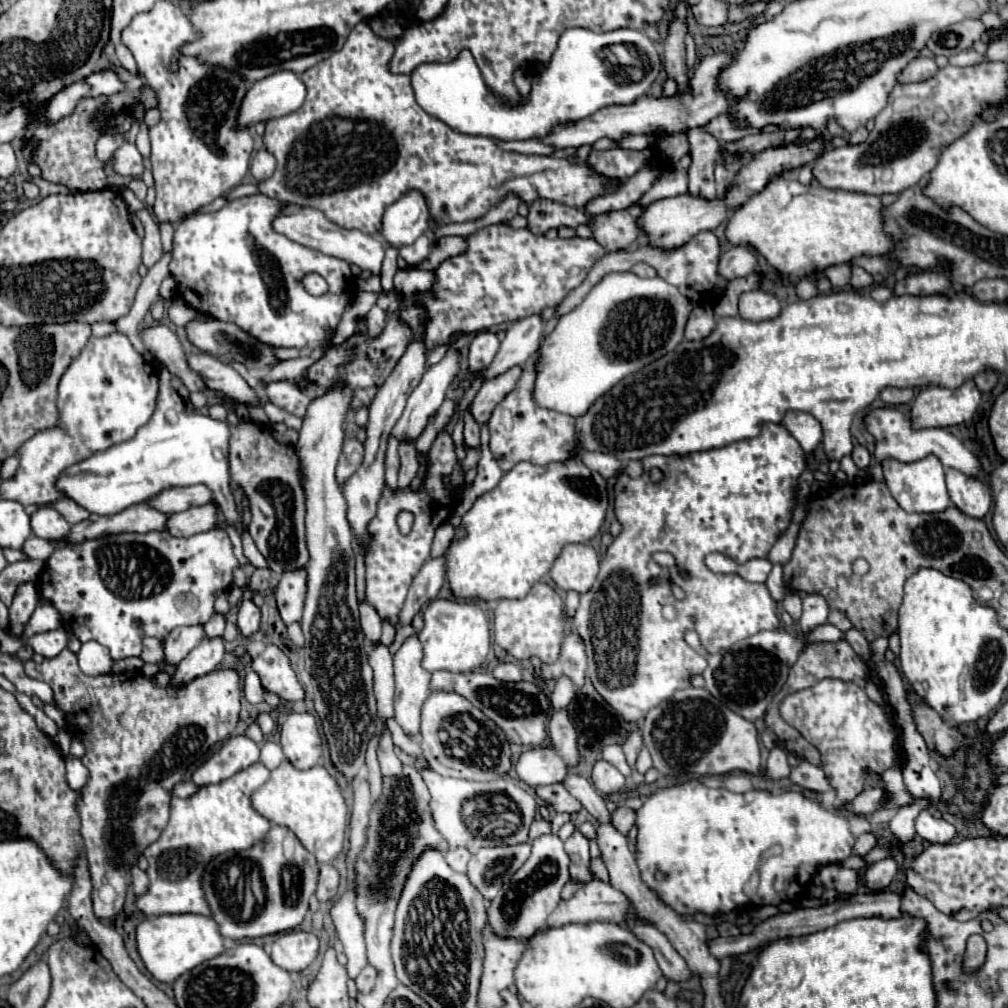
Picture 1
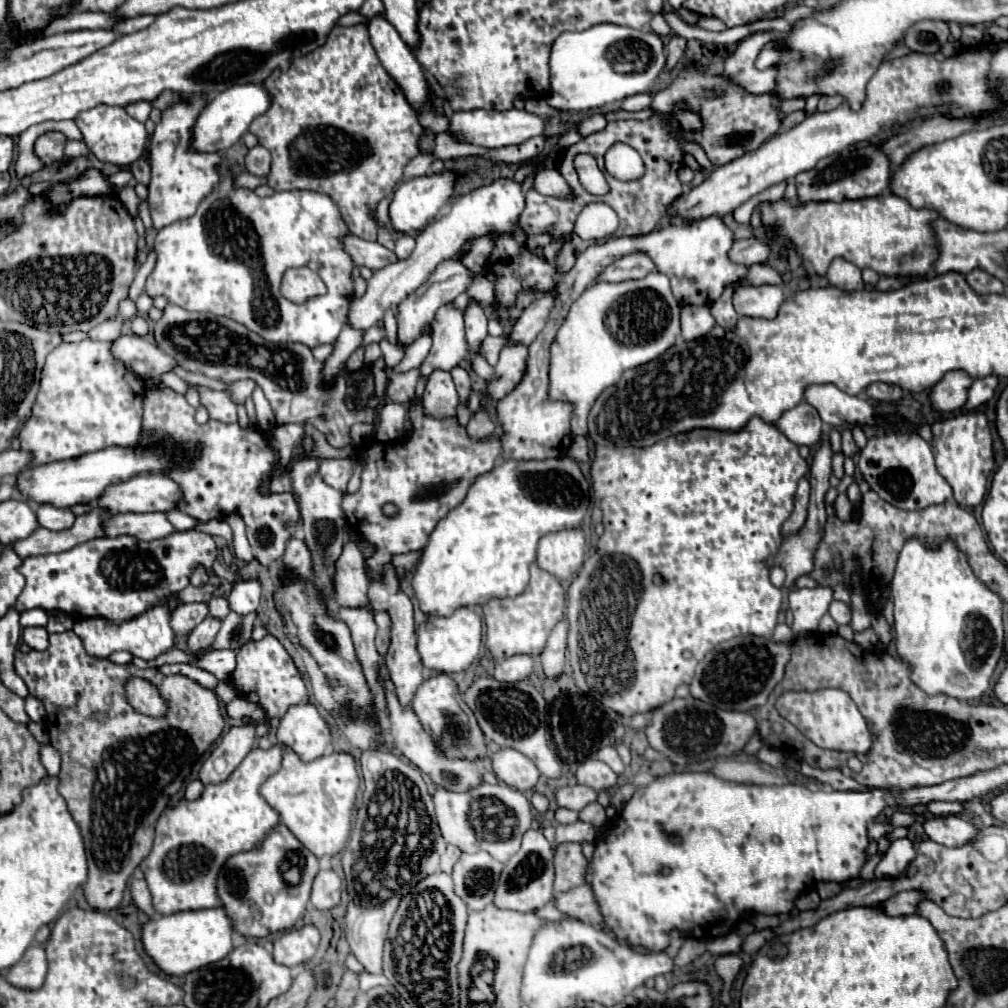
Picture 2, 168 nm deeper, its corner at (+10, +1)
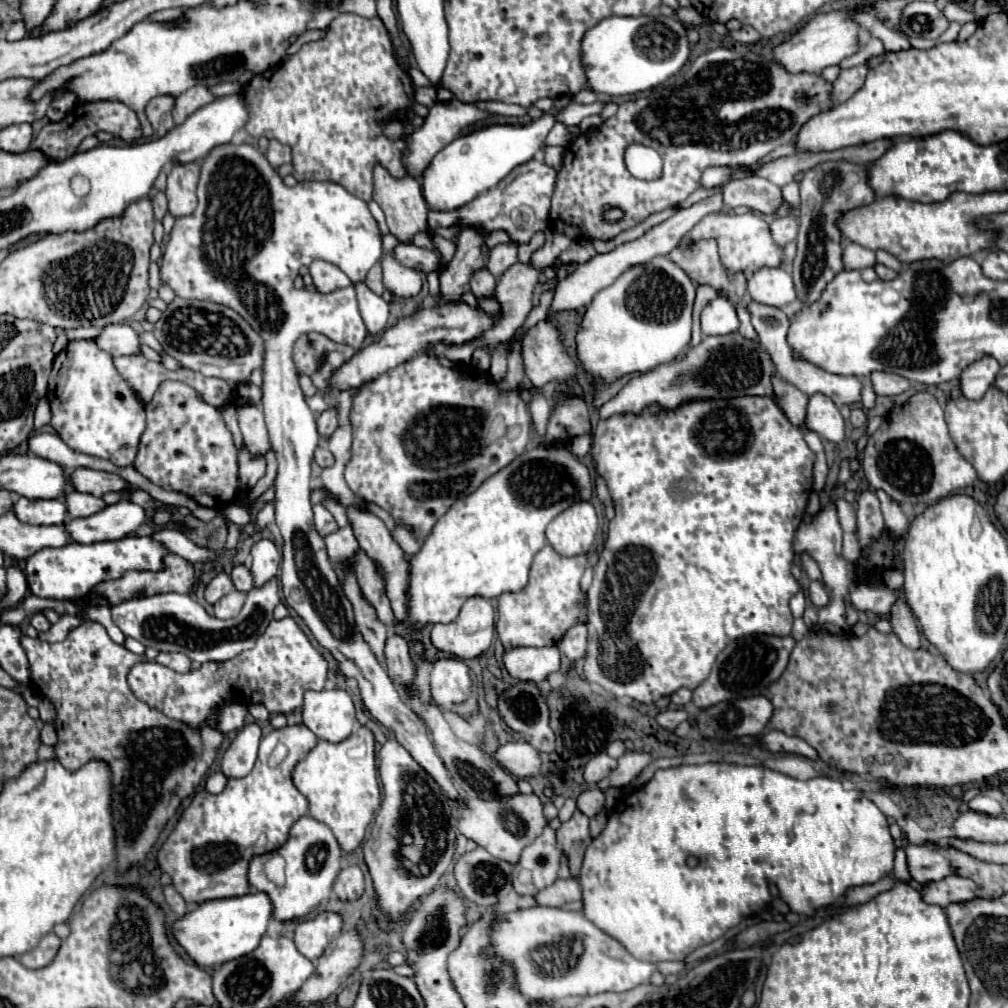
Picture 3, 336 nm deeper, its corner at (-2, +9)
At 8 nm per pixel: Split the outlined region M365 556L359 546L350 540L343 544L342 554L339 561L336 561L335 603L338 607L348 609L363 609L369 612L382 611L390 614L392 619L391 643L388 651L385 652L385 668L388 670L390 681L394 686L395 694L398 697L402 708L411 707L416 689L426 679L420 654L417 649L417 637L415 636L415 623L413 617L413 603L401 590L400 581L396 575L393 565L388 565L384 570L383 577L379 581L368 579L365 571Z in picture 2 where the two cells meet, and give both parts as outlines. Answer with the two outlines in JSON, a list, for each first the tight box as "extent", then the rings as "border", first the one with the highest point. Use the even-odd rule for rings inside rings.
[{"extent":[334,540,373,612],"border":[[[347,540],[343,544],[339,561],[336,561],[334,578],[336,606],[373,612],[368,597],[369,579],[364,562],[365,556],[359,546]]]},{"extent":[368,565,426,708],"border":[[[388,565],[384,570],[383,577],[379,581],[369,581],[368,597],[370,598],[373,611],[388,612],[392,619],[391,643],[388,651],[385,652],[385,668],[388,670],[390,681],[394,686],[395,694],[398,697],[402,708],[411,707],[416,689],[426,679],[420,654],[417,649],[417,637],[415,636],[415,623],[413,617],[413,603],[401,590],[401,585],[393,565]]]}]

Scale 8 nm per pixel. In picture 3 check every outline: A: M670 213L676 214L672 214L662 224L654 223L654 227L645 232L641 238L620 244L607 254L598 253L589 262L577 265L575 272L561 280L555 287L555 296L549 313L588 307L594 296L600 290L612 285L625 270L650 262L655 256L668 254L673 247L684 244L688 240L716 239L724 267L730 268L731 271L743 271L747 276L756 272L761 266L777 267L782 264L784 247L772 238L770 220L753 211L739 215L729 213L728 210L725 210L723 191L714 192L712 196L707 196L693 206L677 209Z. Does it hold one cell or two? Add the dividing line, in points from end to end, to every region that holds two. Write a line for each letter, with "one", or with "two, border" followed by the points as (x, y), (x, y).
A: two, border (724, 210), (708, 213), (680, 241), (681, 243)

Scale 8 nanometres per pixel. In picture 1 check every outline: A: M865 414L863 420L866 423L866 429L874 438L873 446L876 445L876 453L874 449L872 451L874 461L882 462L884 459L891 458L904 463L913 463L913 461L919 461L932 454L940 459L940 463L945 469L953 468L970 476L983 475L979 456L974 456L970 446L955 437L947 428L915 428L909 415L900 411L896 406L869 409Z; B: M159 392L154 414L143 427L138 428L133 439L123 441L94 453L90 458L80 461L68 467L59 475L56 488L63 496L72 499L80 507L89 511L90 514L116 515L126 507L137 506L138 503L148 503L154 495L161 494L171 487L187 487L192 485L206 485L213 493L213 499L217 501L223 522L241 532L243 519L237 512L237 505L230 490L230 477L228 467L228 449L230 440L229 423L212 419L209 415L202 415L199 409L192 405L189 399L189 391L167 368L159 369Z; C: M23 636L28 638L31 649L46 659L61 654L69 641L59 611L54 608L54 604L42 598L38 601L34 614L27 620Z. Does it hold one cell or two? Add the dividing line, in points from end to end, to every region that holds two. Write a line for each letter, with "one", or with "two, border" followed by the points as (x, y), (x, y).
A: one
B: one
C: two, border (62, 628), (37, 632), (28, 638)

